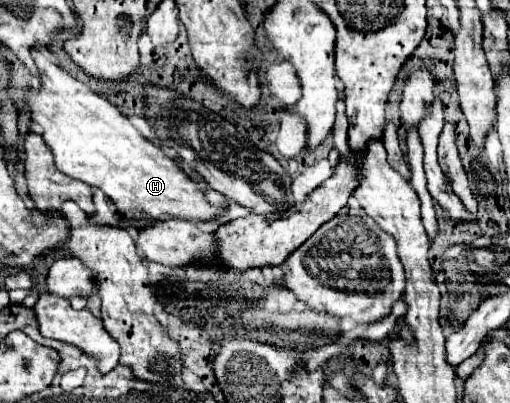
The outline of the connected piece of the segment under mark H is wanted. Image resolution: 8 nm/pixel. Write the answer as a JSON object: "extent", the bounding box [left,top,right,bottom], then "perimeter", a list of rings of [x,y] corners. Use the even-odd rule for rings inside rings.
{"extent":[24,48,222,222],"perimeter":[[[32,48],[32,58],[36,60],[36,66],[38,66],[40,84],[28,86],[24,90],[26,108],[30,114],[30,120],[36,126],[40,126],[42,138],[52,150],[54,164],[60,172],[72,178],[78,178],[90,186],[98,186],[116,204],[120,214],[140,210],[154,220],[160,220],[162,216],[170,216],[170,218],[186,218],[190,222],[206,222],[220,214],[222,206],[210,206],[204,200],[202,186],[192,182],[174,160],[170,160],[160,148],[148,142],[114,104],[110,104],[104,96],[96,94],[86,84],[70,76],[58,64],[50,62],[46,56],[42,56],[38,48]]]}

